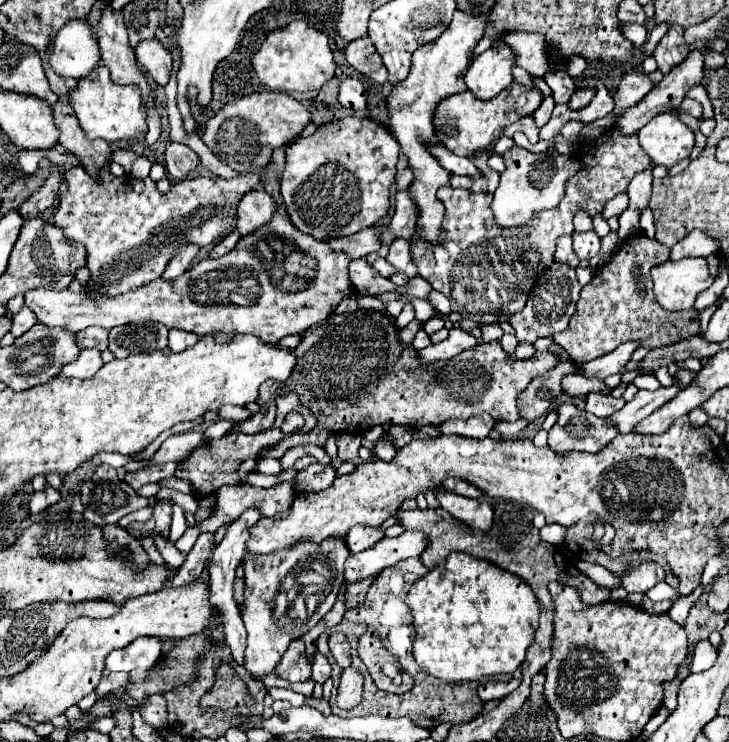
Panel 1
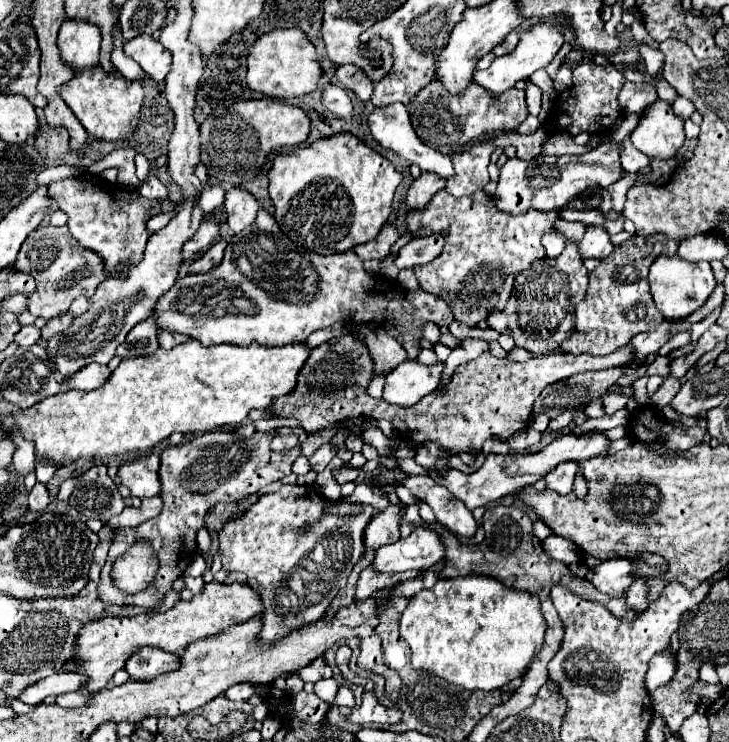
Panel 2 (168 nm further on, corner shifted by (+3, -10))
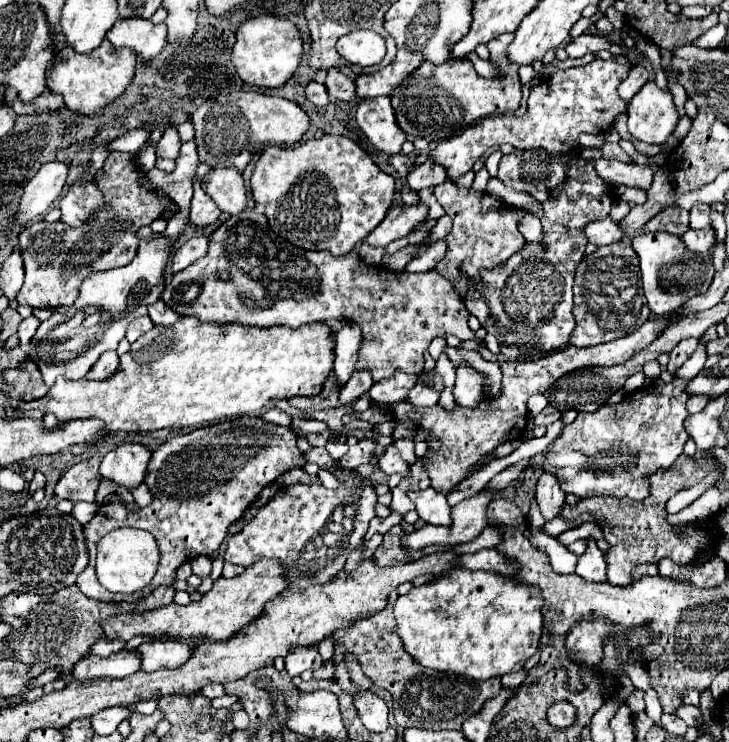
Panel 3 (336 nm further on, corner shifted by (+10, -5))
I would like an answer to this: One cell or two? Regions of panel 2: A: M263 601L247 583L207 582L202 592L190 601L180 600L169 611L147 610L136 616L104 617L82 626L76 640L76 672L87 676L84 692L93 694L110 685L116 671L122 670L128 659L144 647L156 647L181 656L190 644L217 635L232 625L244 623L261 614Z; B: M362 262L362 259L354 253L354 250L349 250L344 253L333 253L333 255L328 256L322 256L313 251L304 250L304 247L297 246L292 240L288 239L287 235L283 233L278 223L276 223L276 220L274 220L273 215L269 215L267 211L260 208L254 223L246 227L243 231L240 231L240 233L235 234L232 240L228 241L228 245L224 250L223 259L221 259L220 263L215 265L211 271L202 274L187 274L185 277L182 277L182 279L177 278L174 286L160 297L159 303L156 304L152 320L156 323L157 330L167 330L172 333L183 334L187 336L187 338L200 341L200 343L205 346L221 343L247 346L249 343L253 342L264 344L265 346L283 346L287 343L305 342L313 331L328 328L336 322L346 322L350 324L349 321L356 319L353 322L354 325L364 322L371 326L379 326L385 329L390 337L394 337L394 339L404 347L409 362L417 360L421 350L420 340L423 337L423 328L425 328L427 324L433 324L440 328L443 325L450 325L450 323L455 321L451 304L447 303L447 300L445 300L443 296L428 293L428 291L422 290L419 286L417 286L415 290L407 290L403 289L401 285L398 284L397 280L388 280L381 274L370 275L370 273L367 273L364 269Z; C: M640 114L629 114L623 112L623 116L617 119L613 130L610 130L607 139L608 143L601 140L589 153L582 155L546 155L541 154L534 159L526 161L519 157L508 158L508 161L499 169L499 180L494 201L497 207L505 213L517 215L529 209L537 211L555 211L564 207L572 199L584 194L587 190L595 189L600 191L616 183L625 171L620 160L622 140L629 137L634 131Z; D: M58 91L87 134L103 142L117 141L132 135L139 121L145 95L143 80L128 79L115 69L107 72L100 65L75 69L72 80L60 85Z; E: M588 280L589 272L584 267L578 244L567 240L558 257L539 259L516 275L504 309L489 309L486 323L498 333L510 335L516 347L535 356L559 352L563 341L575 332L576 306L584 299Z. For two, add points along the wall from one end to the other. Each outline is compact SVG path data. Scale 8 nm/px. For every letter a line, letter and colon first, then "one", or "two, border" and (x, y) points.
A: one
B: one
C: one
D: one
E: one

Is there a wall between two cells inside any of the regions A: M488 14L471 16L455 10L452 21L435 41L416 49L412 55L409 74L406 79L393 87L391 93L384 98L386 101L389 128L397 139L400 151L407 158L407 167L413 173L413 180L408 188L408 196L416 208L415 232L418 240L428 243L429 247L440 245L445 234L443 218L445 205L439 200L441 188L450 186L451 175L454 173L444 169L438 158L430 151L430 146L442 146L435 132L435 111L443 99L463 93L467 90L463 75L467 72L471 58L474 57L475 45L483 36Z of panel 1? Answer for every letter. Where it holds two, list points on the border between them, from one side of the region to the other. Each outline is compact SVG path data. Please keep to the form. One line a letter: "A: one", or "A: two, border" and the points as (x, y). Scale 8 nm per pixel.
A: one

